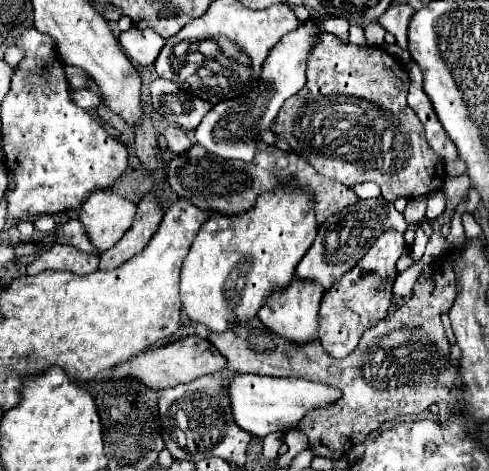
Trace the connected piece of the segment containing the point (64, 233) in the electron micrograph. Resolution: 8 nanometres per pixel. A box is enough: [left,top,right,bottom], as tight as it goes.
[52,219,98,253]

